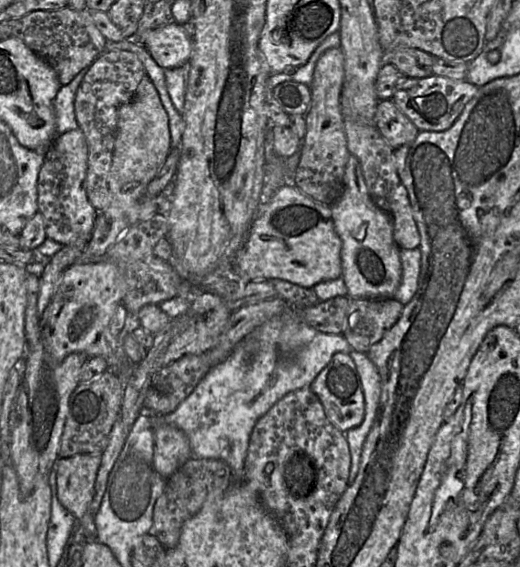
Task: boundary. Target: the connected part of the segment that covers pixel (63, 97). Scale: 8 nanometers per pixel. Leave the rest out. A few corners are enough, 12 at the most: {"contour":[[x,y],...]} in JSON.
{"contour":[[88,68],[62,85],[54,99],[58,135],[79,128],[76,92]]}

